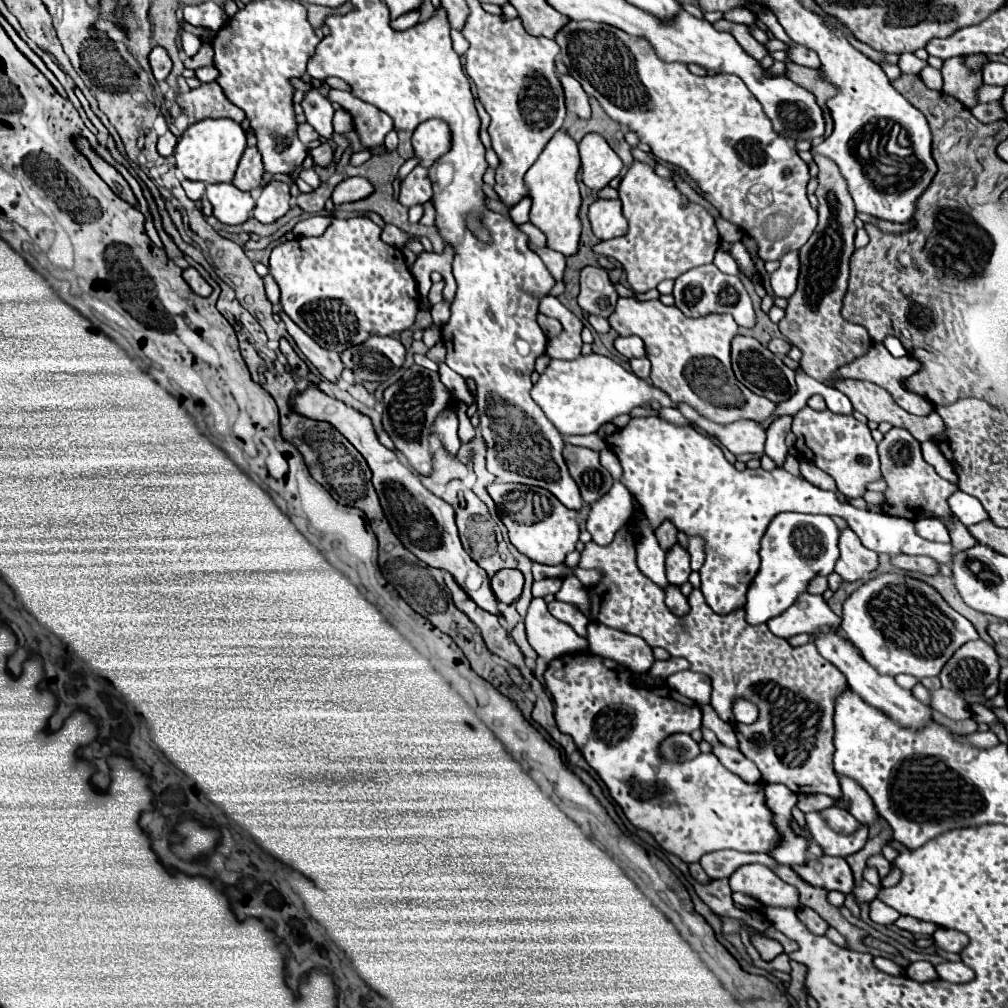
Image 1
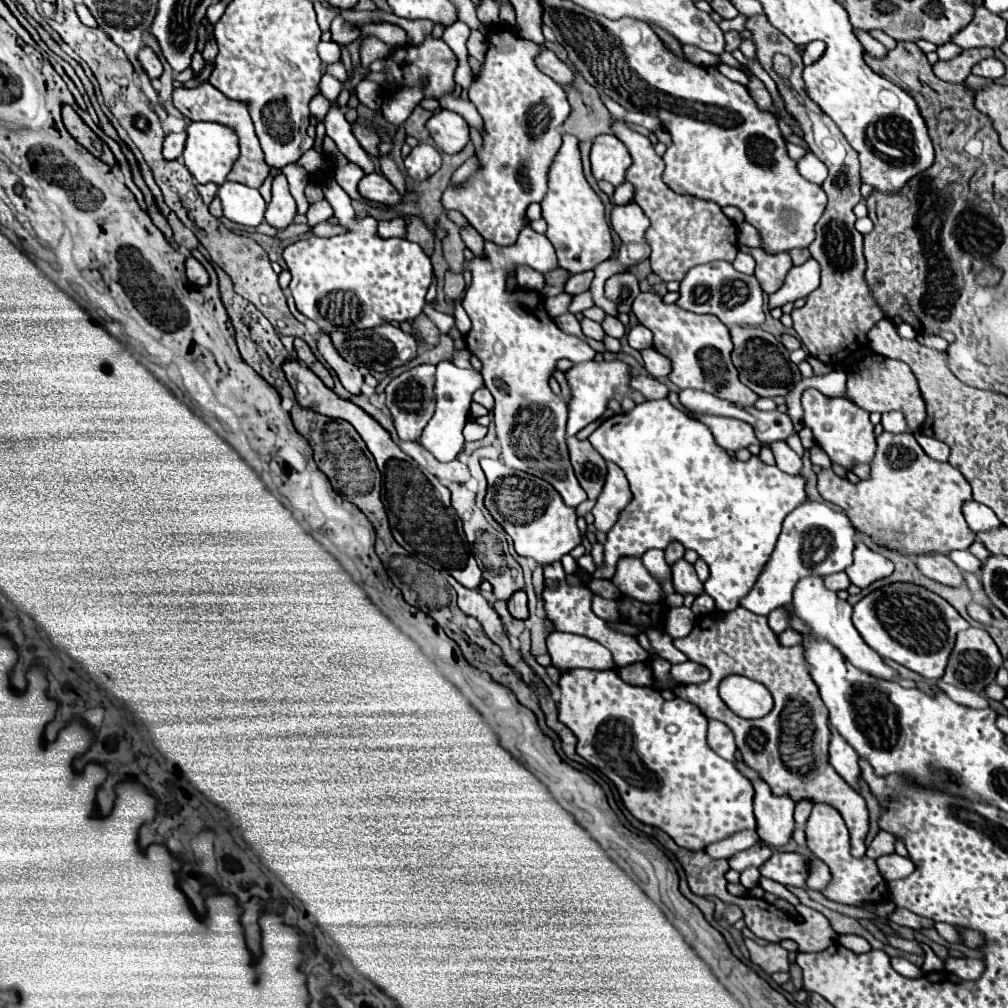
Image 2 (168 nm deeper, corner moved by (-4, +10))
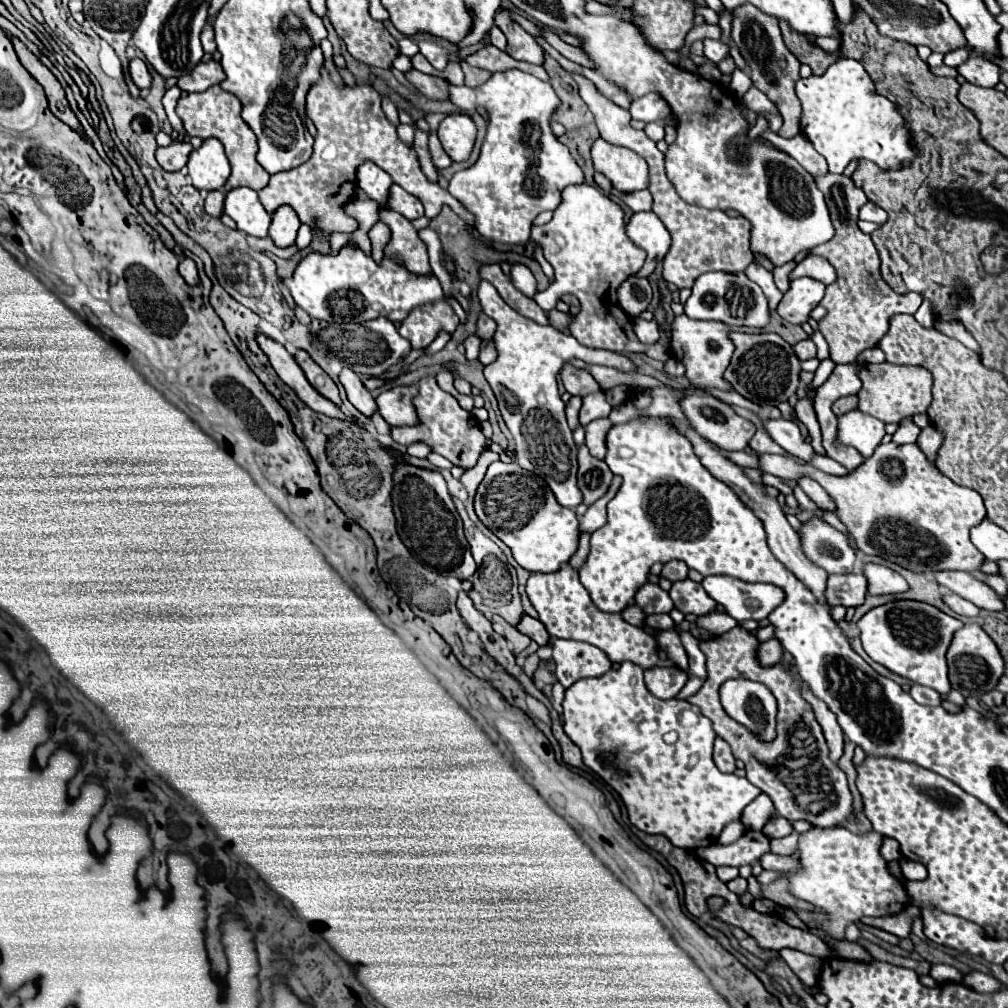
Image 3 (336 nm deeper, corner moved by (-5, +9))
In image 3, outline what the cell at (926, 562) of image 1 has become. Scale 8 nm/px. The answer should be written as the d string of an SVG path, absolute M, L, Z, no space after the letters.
M937 571L935 579L941 587L975 603L979 609L987 609L987 611L1003 611L1005 609L1003 599L995 591L991 591L991 587L987 583L975 579L971 573Z

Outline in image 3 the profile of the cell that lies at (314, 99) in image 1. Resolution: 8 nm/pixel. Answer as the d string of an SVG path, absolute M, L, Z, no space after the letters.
M363 163L357 171L357 185L365 191L365 195L379 203L379 209L389 209L389 189L393 185L393 179L383 173L383 169L375 167L373 163Z

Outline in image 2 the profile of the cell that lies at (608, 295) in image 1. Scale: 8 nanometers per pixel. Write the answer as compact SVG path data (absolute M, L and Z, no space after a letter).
M630 272L614 274L604 284L604 296L616 304L628 304L638 296L638 280Z

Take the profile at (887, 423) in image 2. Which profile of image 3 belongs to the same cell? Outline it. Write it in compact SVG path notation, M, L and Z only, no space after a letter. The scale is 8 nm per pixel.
M901 419L899 429L893 435L895 443L915 443L919 437L919 427L911 419Z

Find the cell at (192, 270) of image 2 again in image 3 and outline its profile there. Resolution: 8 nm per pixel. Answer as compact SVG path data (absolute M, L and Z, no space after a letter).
M181 259L179 261L179 273L189 285L197 285L199 283L199 275L197 275L197 267L195 267L193 259Z

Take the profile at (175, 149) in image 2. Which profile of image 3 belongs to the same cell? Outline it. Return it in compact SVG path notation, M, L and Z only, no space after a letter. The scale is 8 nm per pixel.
M173 141L169 147L159 147L157 149L157 163L165 169L165 171L181 171L187 161L189 161L189 155L191 155L193 147L191 143L187 141Z

